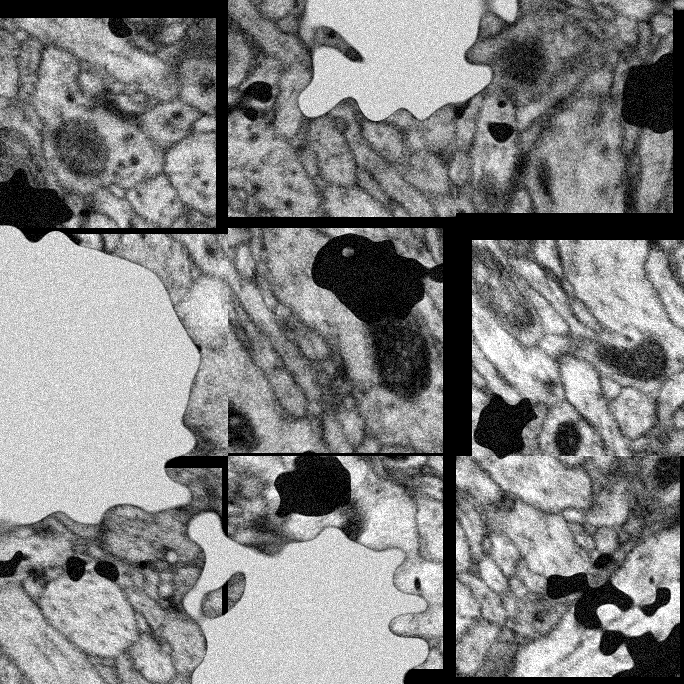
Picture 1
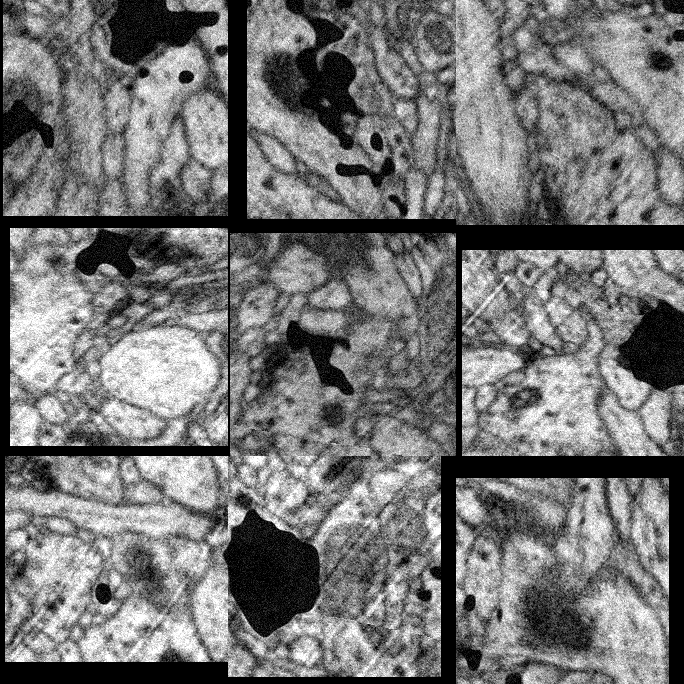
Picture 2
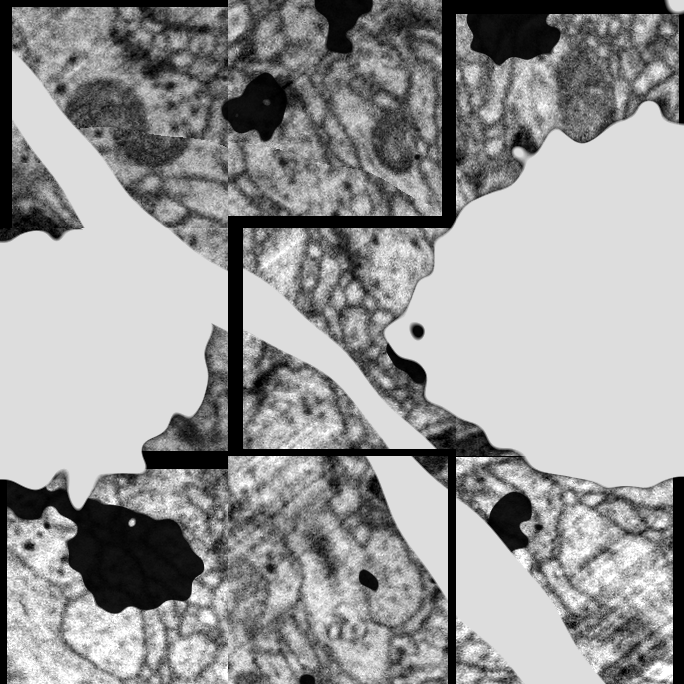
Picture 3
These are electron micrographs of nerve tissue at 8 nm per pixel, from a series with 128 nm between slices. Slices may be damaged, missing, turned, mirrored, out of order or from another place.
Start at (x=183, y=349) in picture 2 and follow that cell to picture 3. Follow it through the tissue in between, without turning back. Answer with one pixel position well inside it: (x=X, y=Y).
(x=109, y=627)

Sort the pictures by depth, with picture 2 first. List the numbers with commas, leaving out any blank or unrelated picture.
2, 1, 3

